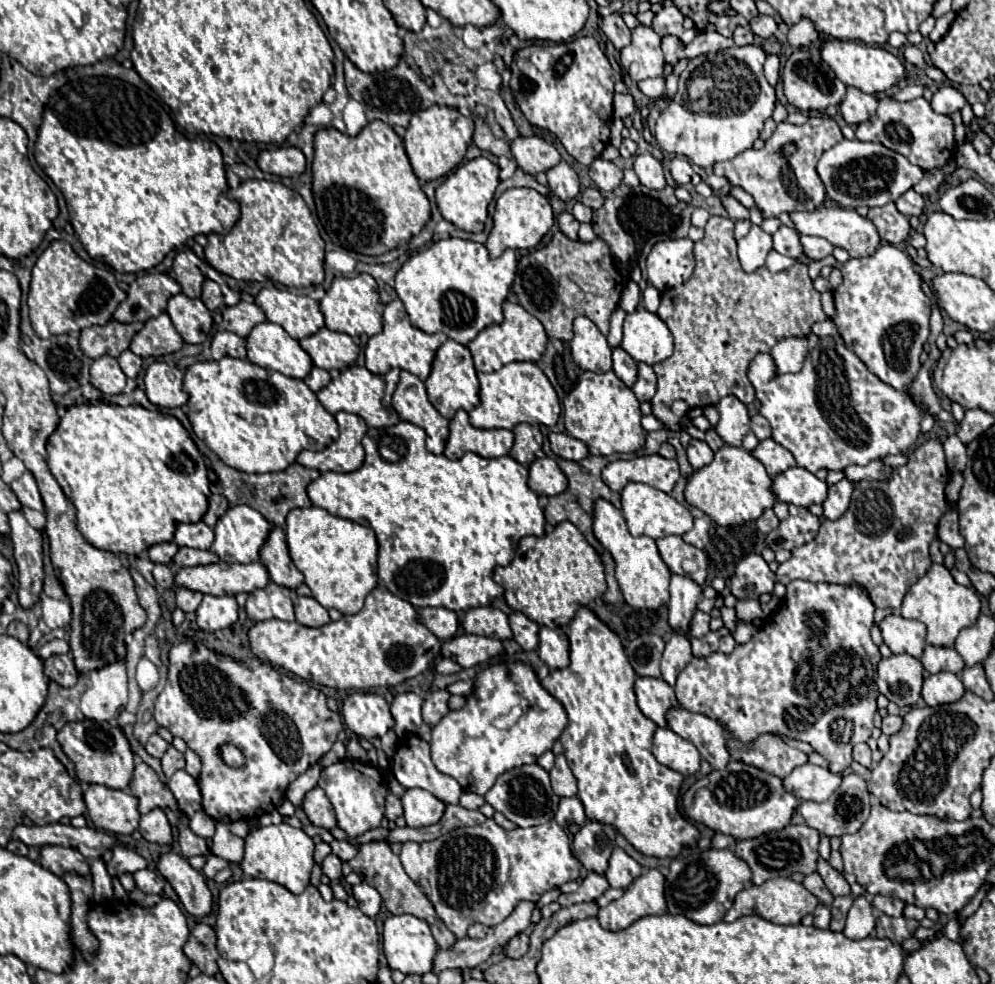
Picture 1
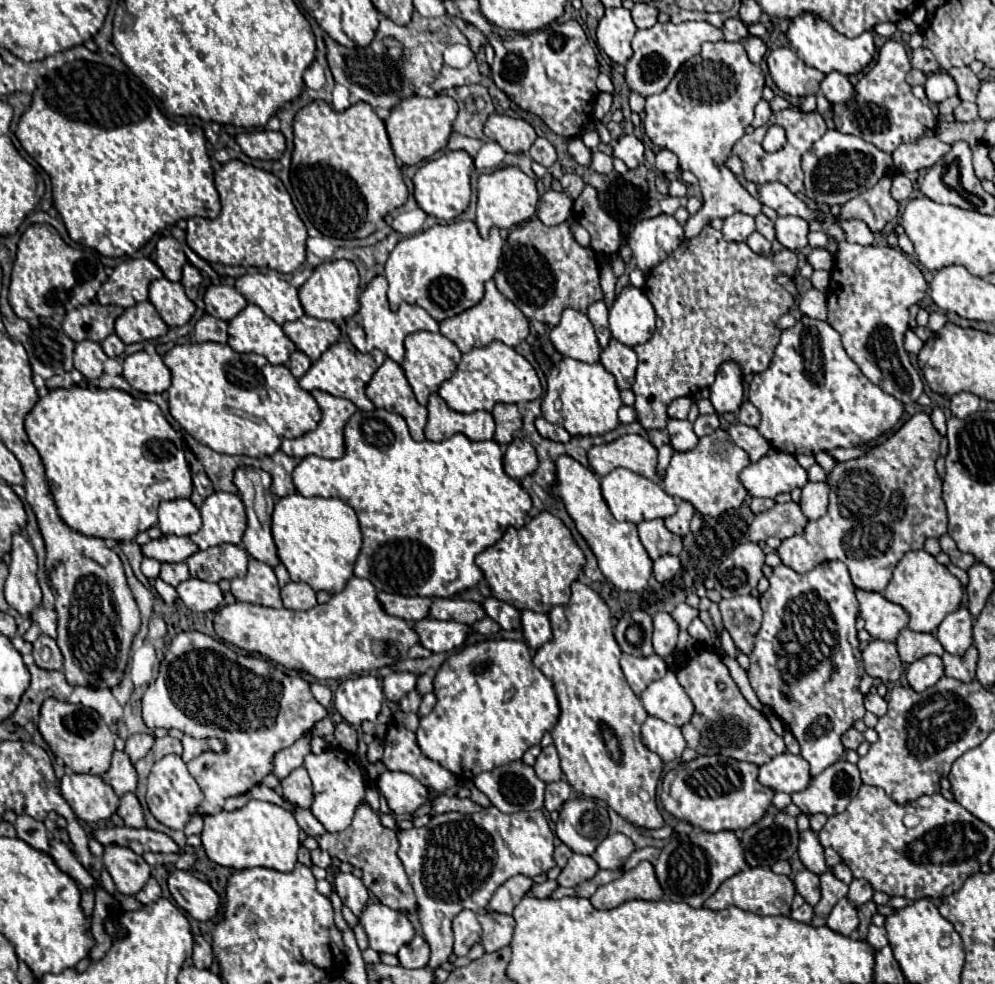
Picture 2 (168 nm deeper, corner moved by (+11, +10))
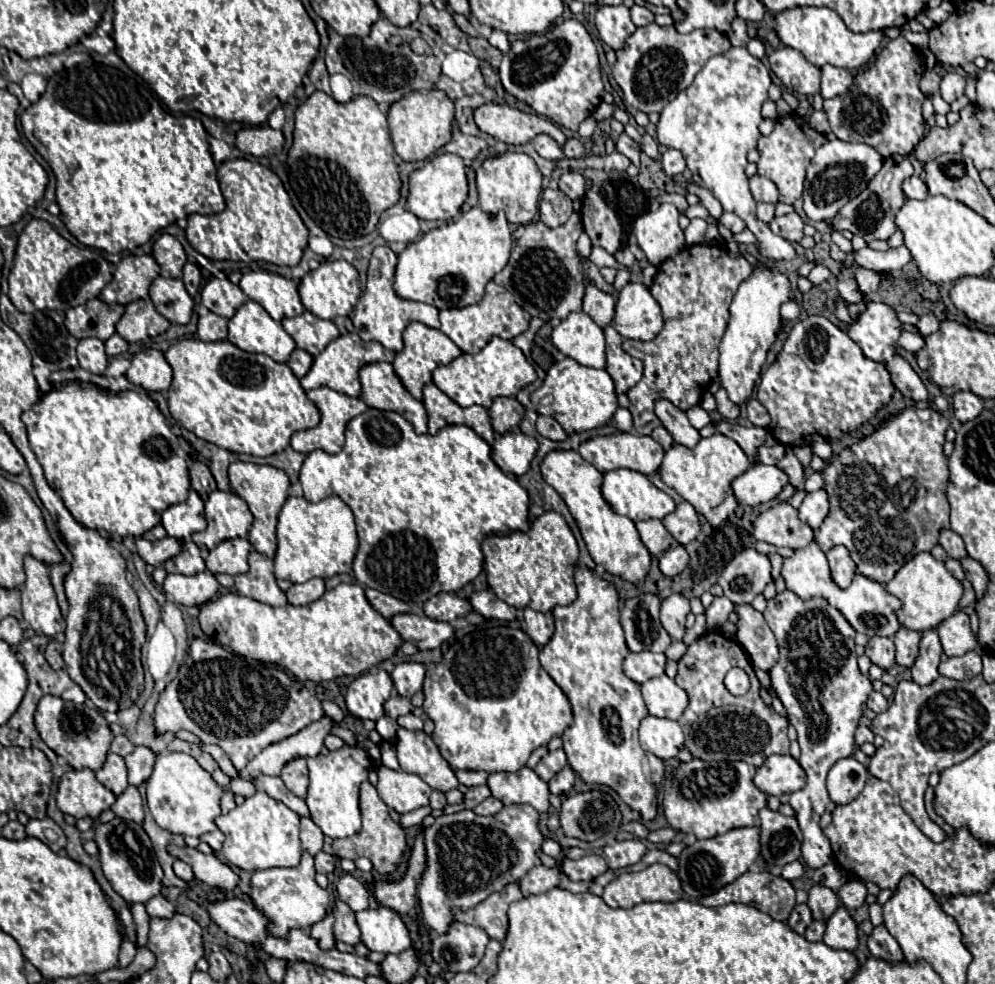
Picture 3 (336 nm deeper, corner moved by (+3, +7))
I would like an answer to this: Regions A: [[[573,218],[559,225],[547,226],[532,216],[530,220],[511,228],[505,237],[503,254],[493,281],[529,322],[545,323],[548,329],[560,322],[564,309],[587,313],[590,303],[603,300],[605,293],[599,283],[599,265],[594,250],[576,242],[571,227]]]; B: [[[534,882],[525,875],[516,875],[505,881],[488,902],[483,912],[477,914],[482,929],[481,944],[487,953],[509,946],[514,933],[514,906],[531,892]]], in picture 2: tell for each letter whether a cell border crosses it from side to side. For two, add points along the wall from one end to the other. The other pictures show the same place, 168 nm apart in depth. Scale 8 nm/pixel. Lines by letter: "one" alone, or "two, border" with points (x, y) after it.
A: one
B: two, border (483, 911), (497, 911), (510, 914)

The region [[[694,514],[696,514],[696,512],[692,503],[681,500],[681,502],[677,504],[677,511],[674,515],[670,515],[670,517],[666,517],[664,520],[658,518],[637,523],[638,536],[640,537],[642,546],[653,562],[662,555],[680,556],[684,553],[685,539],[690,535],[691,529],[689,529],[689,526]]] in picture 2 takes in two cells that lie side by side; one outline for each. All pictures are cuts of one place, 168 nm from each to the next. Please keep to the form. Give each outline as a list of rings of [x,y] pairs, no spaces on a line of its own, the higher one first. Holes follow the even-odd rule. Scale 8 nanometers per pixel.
[[[681,500],[681,502],[677,504],[676,513],[664,519],[664,525],[666,525],[666,529],[674,533],[674,535],[686,539],[686,537],[690,535],[691,529],[689,529],[689,526],[694,514],[696,514],[696,512],[692,503]]]
[[[649,519],[637,523],[638,536],[652,561],[662,555],[680,556],[684,553],[685,539],[666,529],[664,520]]]

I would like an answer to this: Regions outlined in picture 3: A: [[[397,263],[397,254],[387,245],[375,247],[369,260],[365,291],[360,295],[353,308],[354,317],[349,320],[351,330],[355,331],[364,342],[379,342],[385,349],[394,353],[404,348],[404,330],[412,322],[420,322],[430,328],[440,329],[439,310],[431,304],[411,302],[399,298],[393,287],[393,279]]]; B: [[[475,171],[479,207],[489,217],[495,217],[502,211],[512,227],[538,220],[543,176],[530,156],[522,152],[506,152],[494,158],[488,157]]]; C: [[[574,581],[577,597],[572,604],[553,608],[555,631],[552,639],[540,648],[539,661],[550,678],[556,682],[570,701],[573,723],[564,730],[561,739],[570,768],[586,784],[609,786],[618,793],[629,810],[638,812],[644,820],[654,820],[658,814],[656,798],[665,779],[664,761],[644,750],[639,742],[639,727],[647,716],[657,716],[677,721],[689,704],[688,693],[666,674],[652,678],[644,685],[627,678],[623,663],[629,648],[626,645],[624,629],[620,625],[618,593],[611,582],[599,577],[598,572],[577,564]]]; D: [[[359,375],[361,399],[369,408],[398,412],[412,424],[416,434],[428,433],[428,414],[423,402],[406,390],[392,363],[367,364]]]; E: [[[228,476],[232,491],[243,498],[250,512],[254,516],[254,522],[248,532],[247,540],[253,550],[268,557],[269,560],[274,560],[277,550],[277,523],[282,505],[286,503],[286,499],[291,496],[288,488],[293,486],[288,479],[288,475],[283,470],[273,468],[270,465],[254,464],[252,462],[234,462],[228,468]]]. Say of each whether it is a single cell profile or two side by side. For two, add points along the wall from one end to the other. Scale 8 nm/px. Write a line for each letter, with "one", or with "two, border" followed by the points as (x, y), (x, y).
A: one
B: one
C: two, border (640, 685), (640, 693), (649, 714)
D: one
E: one

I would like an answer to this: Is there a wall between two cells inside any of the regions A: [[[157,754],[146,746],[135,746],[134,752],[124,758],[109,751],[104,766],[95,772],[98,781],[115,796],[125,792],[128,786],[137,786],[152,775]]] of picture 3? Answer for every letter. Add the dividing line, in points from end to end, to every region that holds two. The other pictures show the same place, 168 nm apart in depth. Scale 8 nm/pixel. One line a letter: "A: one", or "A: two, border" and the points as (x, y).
A: two, border (124, 758), (127, 781), (130, 784)

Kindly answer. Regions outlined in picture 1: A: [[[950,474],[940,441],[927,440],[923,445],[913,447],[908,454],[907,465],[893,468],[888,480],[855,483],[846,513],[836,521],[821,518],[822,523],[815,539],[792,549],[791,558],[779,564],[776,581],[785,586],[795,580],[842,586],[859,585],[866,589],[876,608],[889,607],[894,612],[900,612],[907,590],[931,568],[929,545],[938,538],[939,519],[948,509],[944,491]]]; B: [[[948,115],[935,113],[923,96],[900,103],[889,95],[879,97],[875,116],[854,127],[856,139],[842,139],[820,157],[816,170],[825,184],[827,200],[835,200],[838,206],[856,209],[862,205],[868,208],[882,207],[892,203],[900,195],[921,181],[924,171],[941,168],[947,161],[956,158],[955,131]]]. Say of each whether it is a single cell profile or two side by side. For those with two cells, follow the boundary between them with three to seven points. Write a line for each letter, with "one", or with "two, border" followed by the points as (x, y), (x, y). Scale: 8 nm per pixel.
A: one
B: two, border (856, 139), (882, 143), (902, 154), (912, 164), (917, 164), (924, 170)

